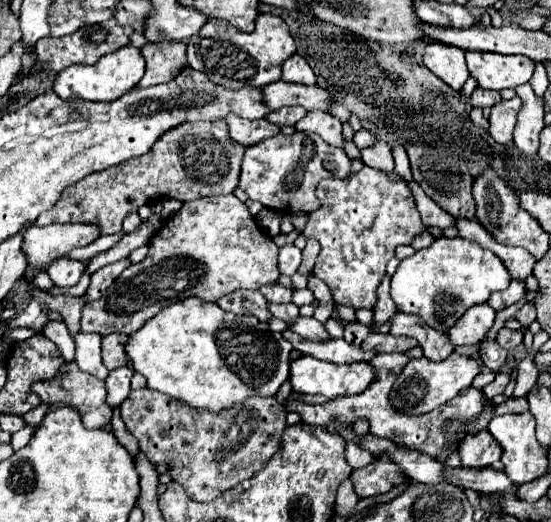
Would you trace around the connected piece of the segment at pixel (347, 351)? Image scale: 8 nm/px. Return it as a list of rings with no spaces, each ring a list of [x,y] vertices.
[[[292,330],[282,332],[282,336],[292,342],[292,346],[302,352],[302,354],[310,354],[310,356],[318,356],[320,360],[328,360],[328,362],[336,362],[336,364],[352,364],[352,362],[364,362],[364,360],[372,360],[376,354],[374,352],[364,352],[360,346],[350,346],[346,340],[336,340],[330,338],[326,342],[312,342],[312,340],[304,340],[302,336],[294,334]]]

